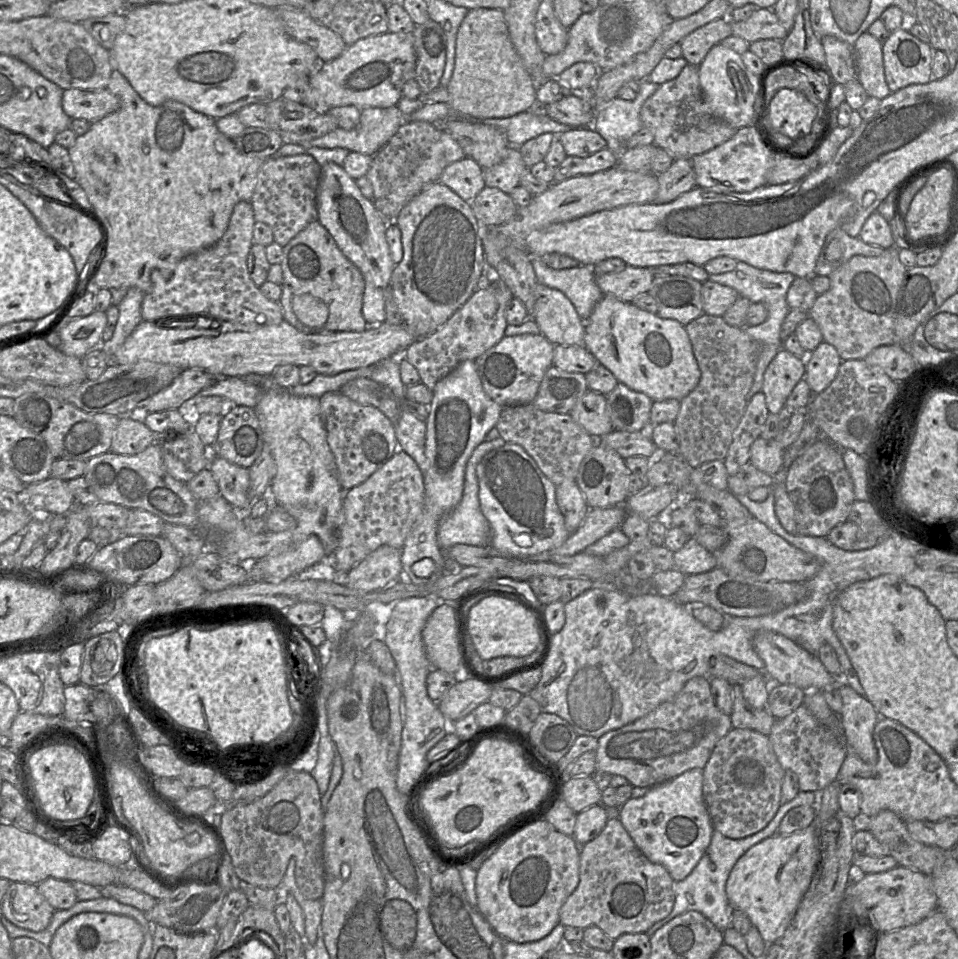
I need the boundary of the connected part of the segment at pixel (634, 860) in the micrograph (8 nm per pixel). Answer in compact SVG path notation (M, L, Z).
M609 817L602 831L580 853L579 883L559 912L559 924L586 929L595 926L615 940L623 934L646 933L674 906L674 880L635 845L618 817Z

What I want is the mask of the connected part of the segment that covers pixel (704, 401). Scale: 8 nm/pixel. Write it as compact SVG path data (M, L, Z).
M704 313L697 319L685 325L685 329L691 341L693 354L697 360L698 366L701 371L701 377L700 377L700 381L698 385L680 401L681 402L680 411L678 412L678 415L674 421L674 425L675 425L676 433L678 436L678 440L679 440L680 455L691 467L698 468L699 466L701 466L702 464L706 462L710 462L714 460L723 461L725 459L728 453L729 447L733 441L733 433L735 429L737 428L745 412L745 408L746 408L745 399L746 399L746 395L748 394L753 384L757 362L762 353L762 344L758 342L757 340L753 339L752 337L750 337L743 328L734 327L734 326L727 324L722 316L713 316L713 315Z

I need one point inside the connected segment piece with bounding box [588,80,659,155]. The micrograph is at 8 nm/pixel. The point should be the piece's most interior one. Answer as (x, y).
(616, 121)

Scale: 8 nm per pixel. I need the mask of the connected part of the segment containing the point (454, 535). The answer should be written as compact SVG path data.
M501 436L491 441L484 440L474 449L471 454L466 464L462 499L450 513L443 517L438 526L437 541L443 551L450 549L456 544L465 544L477 547L485 547L490 545L491 527L480 508L478 496L479 484L476 468L485 454L491 450L502 447L505 443L507 442Z

